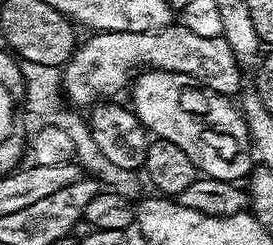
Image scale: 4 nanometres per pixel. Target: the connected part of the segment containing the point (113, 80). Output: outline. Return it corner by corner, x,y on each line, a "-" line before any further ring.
174,22
158,32
98,32
90,37
90,40
82,39
78,43
72,58
63,66
63,96
68,103
70,100
77,107
74,109
85,110
98,103
99,98
116,97
113,95
123,91
124,88
126,91
131,77
142,70
187,74
195,78
198,85
210,88
211,91
221,96
232,97
233,92
242,91
241,68
237,65
240,64
239,58
233,53
231,46
222,35
215,38
203,38
199,34
191,34
191,30
187,30
184,24

